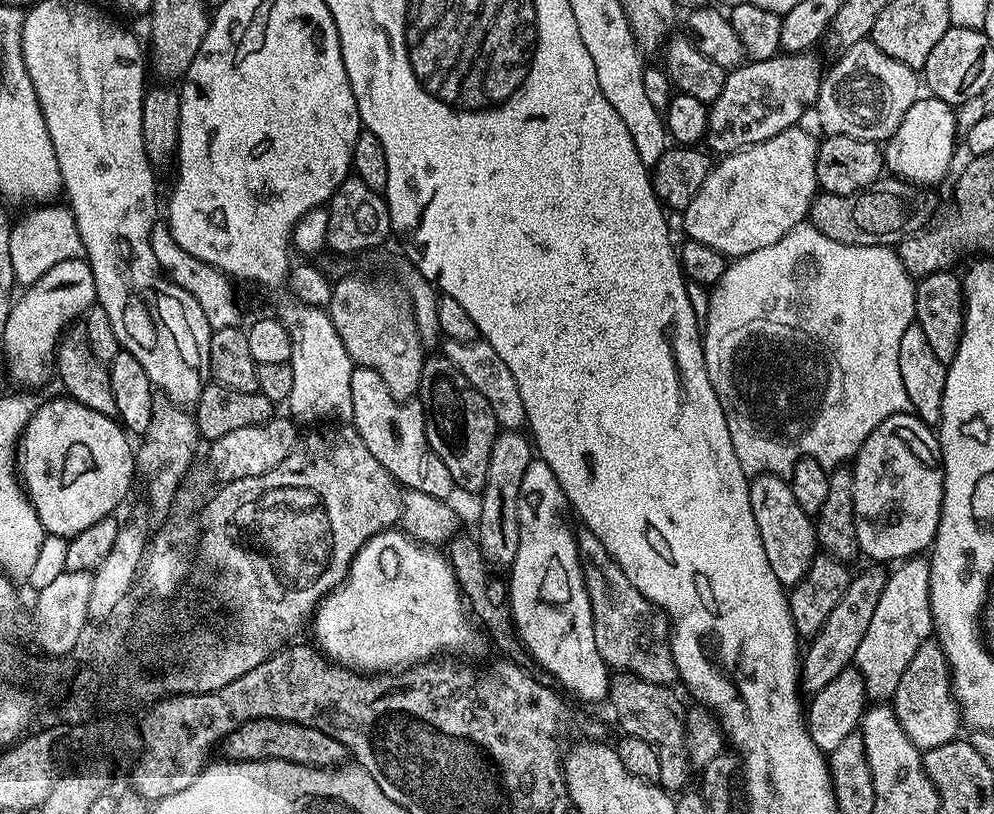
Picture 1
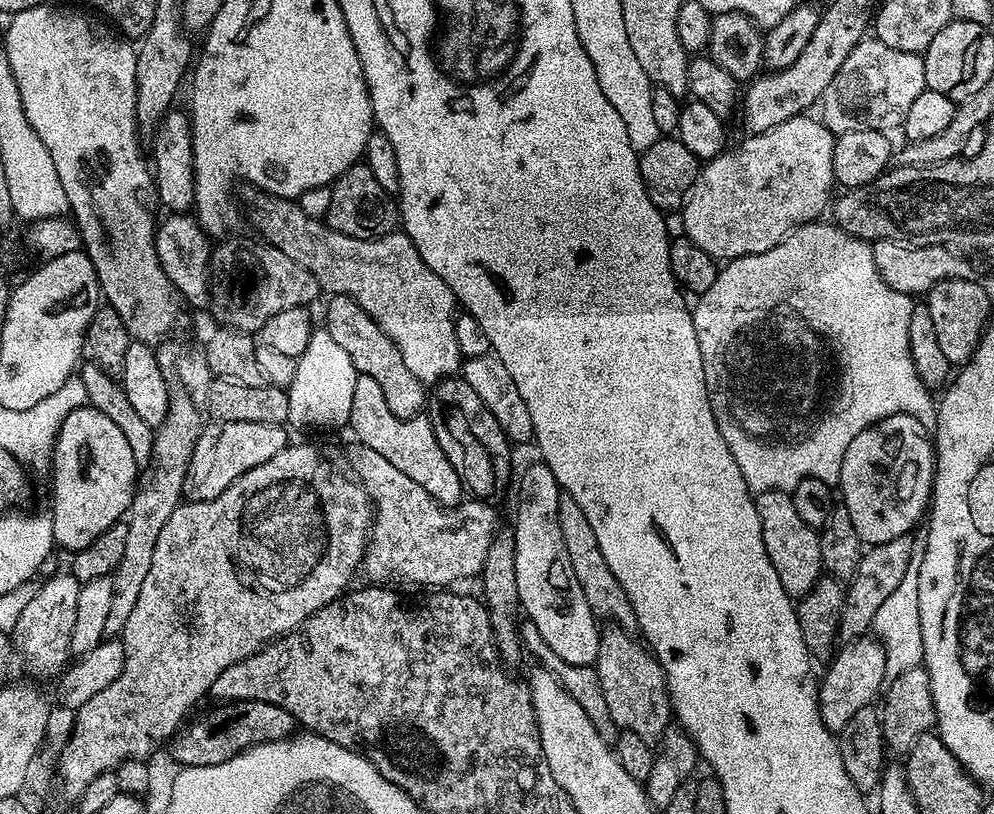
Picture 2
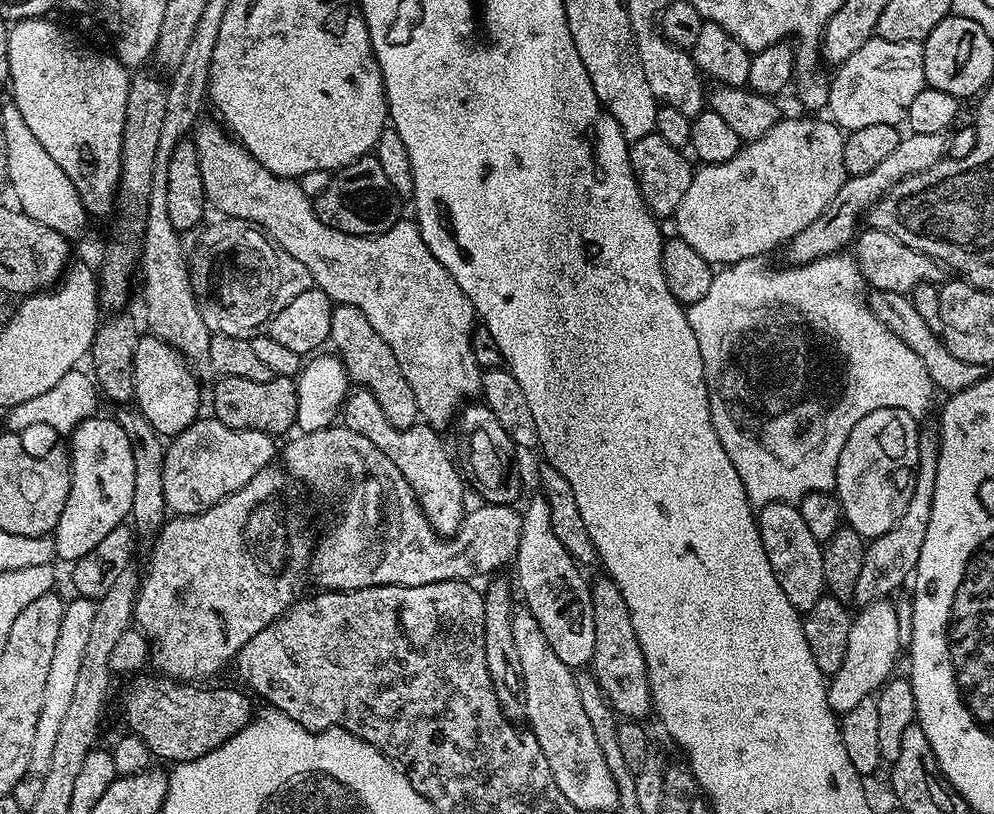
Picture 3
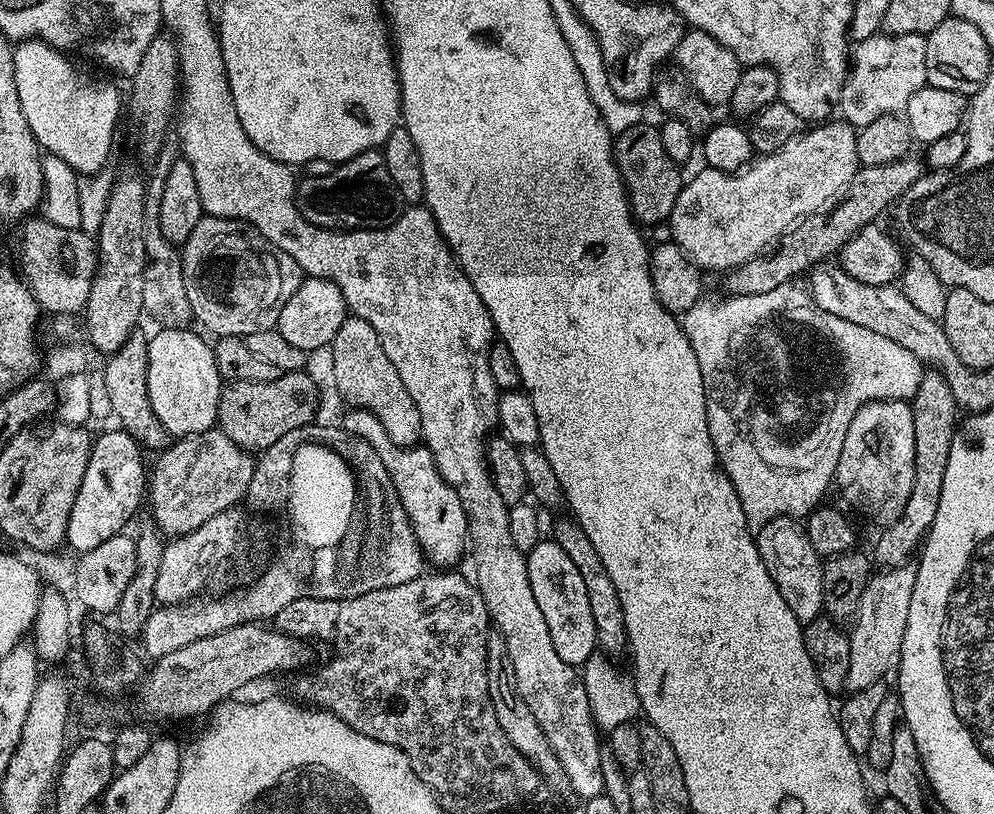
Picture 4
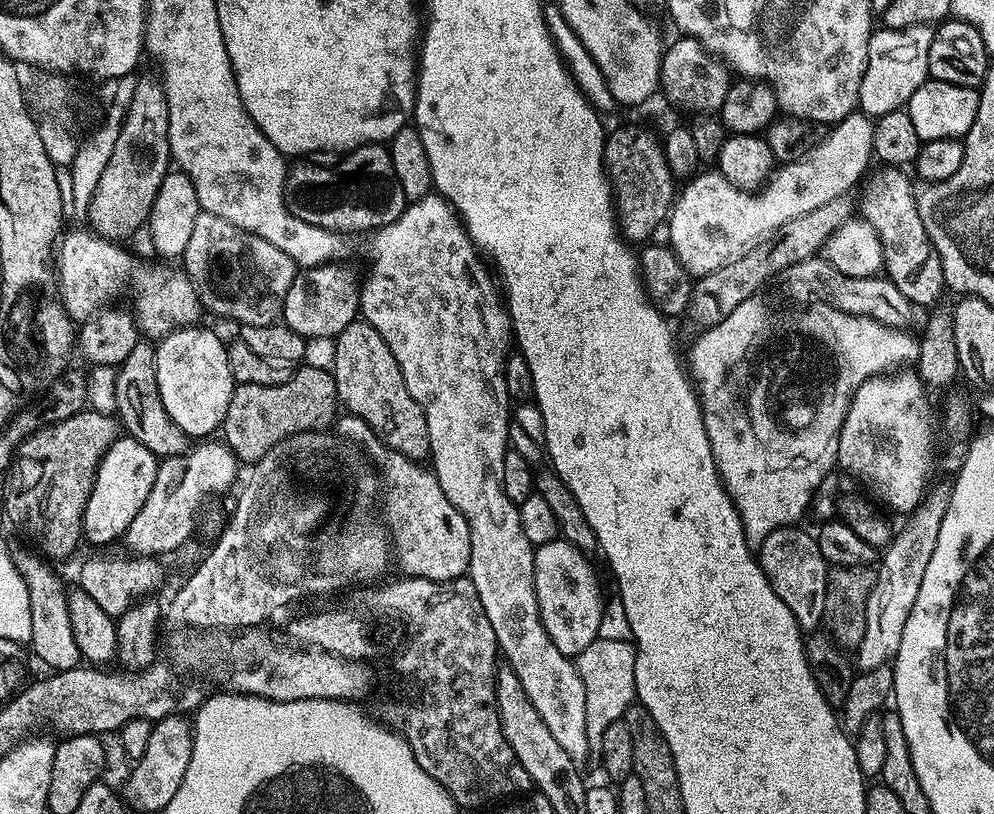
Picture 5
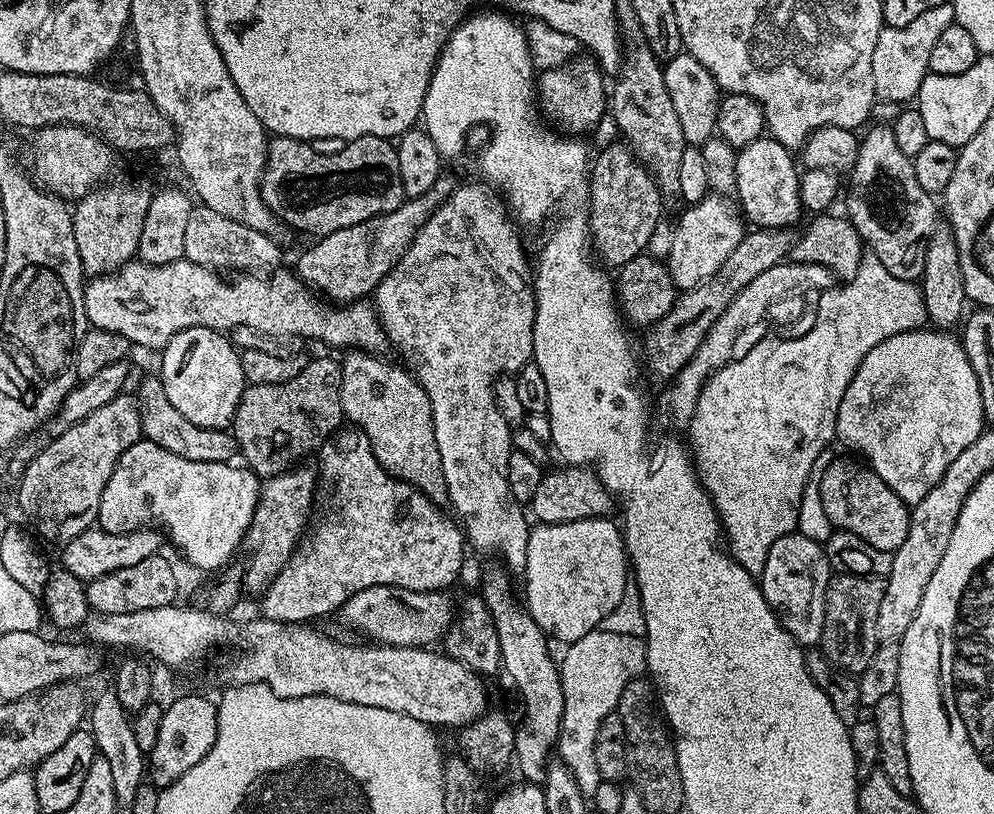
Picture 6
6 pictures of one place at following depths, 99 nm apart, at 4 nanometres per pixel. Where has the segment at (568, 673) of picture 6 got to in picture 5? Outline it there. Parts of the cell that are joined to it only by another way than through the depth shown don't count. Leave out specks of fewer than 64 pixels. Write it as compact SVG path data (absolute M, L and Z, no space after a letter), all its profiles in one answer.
M599 638L590 642L586 650L575 657L574 663L586 686L586 732L587 751L599 753L602 746L602 730L610 722L624 719L624 712L636 700L636 683L634 682L634 662L636 650L626 641L604 641Z

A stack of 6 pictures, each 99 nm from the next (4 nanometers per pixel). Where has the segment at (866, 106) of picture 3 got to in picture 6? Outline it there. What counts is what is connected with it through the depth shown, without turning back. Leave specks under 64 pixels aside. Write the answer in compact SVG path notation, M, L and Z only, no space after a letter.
M951 3L934 6L919 18L914 18L910 26L901 28L883 27L878 34L878 46L874 46L874 86L877 97L883 100L908 100L919 93L925 76L929 75L930 50L938 42L938 34L954 22Z

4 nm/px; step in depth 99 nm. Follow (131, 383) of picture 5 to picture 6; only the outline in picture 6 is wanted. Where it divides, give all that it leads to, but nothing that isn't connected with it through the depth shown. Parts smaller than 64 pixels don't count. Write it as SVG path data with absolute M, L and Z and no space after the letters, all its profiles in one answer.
M152 374L140 384L140 389L134 392L138 414L140 415L140 431L143 439L162 446L162 450L170 450L170 454L178 454L178 458L186 458L190 462L222 462L229 463L237 455L236 437L231 431L222 428L207 428L194 426L190 418L181 414L166 398L164 385L160 383L159 375Z

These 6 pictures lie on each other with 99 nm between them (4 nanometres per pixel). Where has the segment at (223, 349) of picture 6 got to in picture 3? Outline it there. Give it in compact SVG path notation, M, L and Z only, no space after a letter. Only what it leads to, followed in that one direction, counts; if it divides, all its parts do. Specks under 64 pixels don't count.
M151 334L141 335L134 354L135 407L161 437L171 438L189 428L198 419L200 388L192 377L189 361L175 348Z

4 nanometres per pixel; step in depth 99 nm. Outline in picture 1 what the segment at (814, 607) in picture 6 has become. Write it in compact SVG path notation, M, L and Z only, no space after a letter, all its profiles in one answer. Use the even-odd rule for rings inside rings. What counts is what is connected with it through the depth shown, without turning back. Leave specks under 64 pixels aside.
M783 476L751 477L748 493L750 494L750 510L754 510L754 522L758 526L758 534L762 538L762 550L766 550L766 558L775 562L774 578L783 584L785 589L793 588L810 570L810 562L818 555L816 543L816 525L813 517L808 516L794 499L791 483ZM782 547L782 556L777 552Z

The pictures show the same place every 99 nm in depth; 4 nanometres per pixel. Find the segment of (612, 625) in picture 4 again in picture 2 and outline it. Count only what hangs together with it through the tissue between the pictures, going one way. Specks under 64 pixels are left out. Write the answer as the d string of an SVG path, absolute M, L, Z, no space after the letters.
M608 626L600 632L594 665L598 682L617 729L638 734L638 738L649 742L660 742L670 728L670 705L666 699L664 673L656 657L628 632L631 631L624 626Z

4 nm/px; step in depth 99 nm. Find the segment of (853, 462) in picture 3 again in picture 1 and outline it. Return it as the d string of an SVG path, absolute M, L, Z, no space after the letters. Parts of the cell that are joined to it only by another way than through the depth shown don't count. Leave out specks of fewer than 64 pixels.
M900 412L872 431L856 453L851 469L861 553L872 562L901 562L931 549L944 497L939 435L917 415Z

